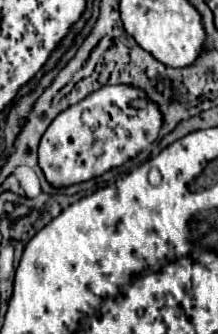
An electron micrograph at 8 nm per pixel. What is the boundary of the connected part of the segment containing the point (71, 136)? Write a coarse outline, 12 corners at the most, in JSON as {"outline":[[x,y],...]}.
{"outline":[[105,85],[55,117],[39,167],[89,181],[159,137],[145,91]]}

